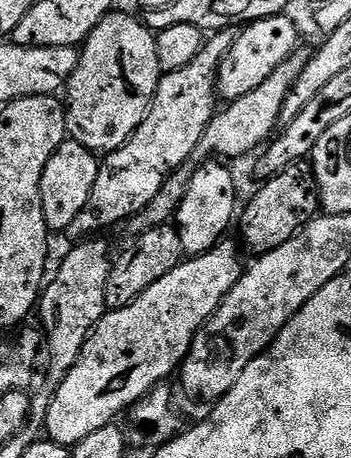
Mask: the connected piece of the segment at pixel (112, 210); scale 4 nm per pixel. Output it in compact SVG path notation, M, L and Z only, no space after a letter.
M232 29L216 31L187 68L162 74L143 124L139 124L137 131L119 149L100 159L95 188L91 188L83 212L71 220L68 237L89 240L108 226L117 226L129 217L130 221L159 196L159 188L163 188L165 181L182 169L189 157L192 159L196 155L199 140L203 140L203 132L207 132L219 106L217 69L223 56L227 56L234 37Z

